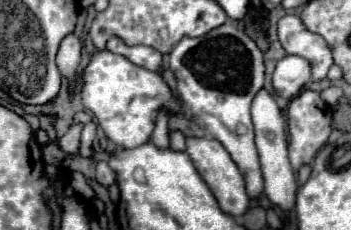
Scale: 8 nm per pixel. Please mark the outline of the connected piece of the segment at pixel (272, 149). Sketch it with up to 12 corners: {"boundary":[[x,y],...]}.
{"boundary":[[262,87],[252,103],[264,193],[292,213],[286,121]]}

